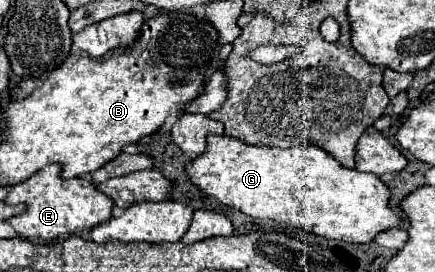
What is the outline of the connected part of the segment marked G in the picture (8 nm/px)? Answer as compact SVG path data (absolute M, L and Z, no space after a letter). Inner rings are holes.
M208 136L208 146L202 156L186 166L190 180L206 194L214 196L226 206L238 208L252 218L270 218L276 222L292 224L306 232L344 240L344 242L372 242L380 232L402 226L404 216L390 206L390 188L376 174L364 174L354 168L344 168L340 162L314 144L294 148L260 148L244 144L232 136Z

